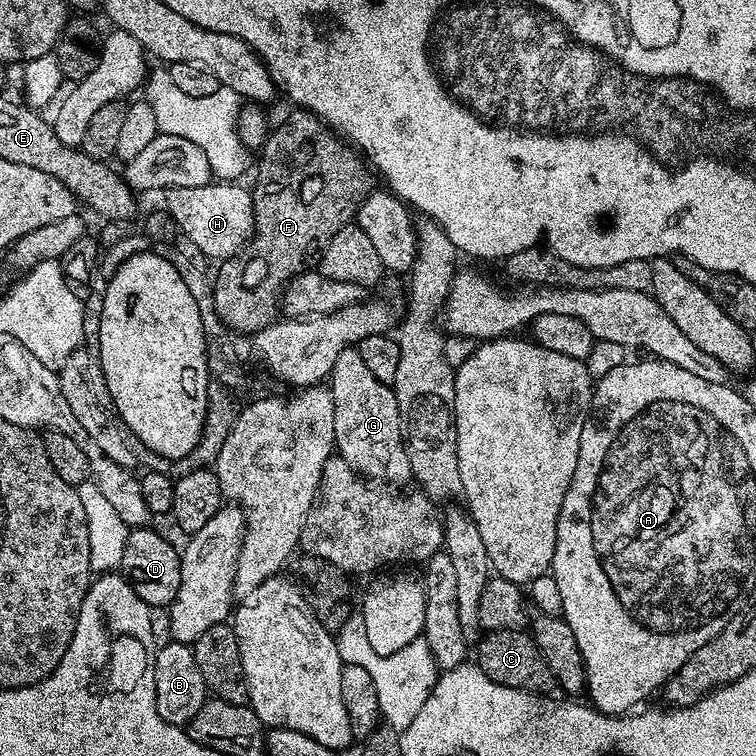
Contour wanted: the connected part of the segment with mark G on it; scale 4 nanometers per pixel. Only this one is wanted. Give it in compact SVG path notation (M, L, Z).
M353 346L338 354L332 367L330 387L334 398L335 451L356 473L369 481L384 486L409 483L413 479L411 464L393 385L378 382L366 362L362 362L359 347Z

